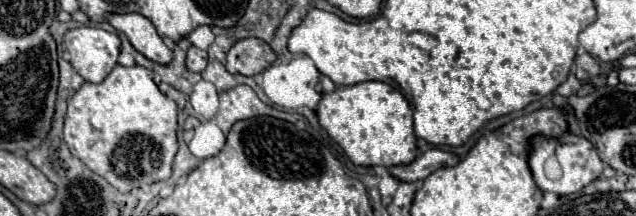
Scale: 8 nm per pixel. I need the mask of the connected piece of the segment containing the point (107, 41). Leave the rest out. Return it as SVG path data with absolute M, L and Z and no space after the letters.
M79 26L65 34L63 40L71 54L71 66L87 82L101 82L113 70L119 56L119 36L103 28Z

